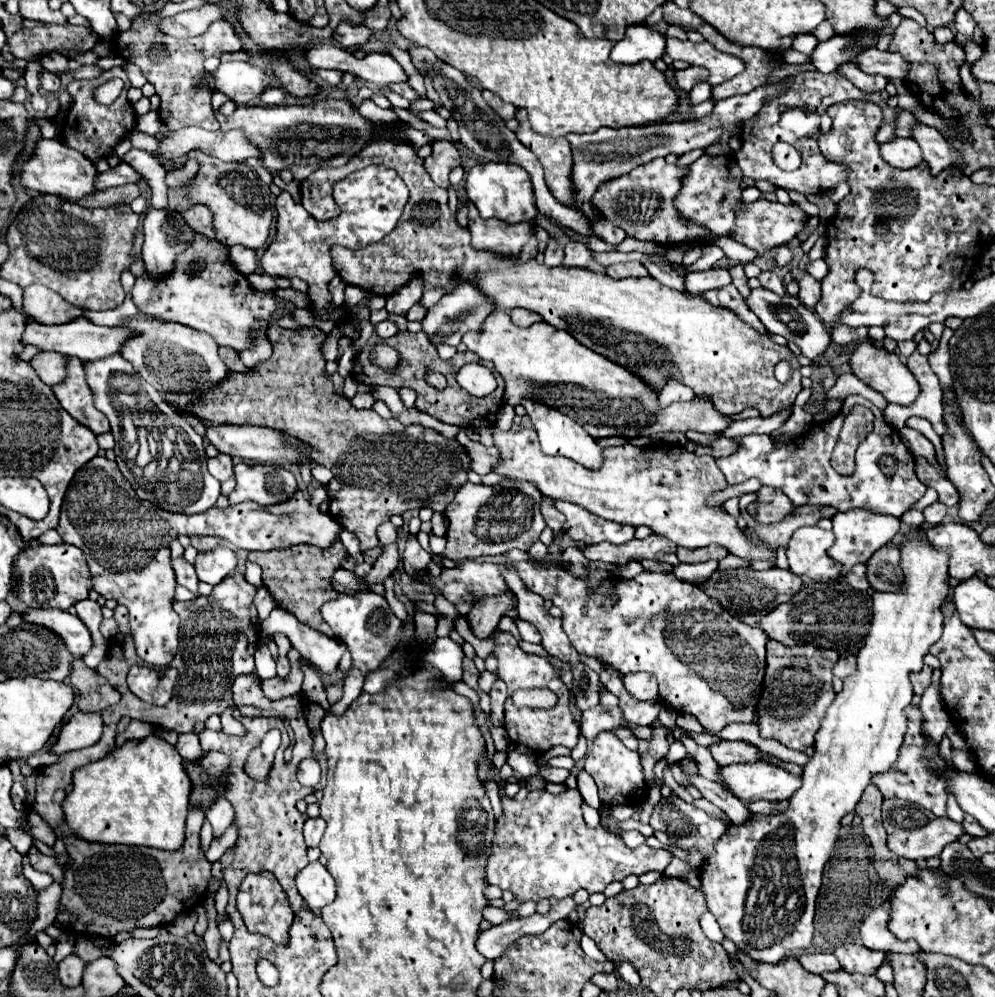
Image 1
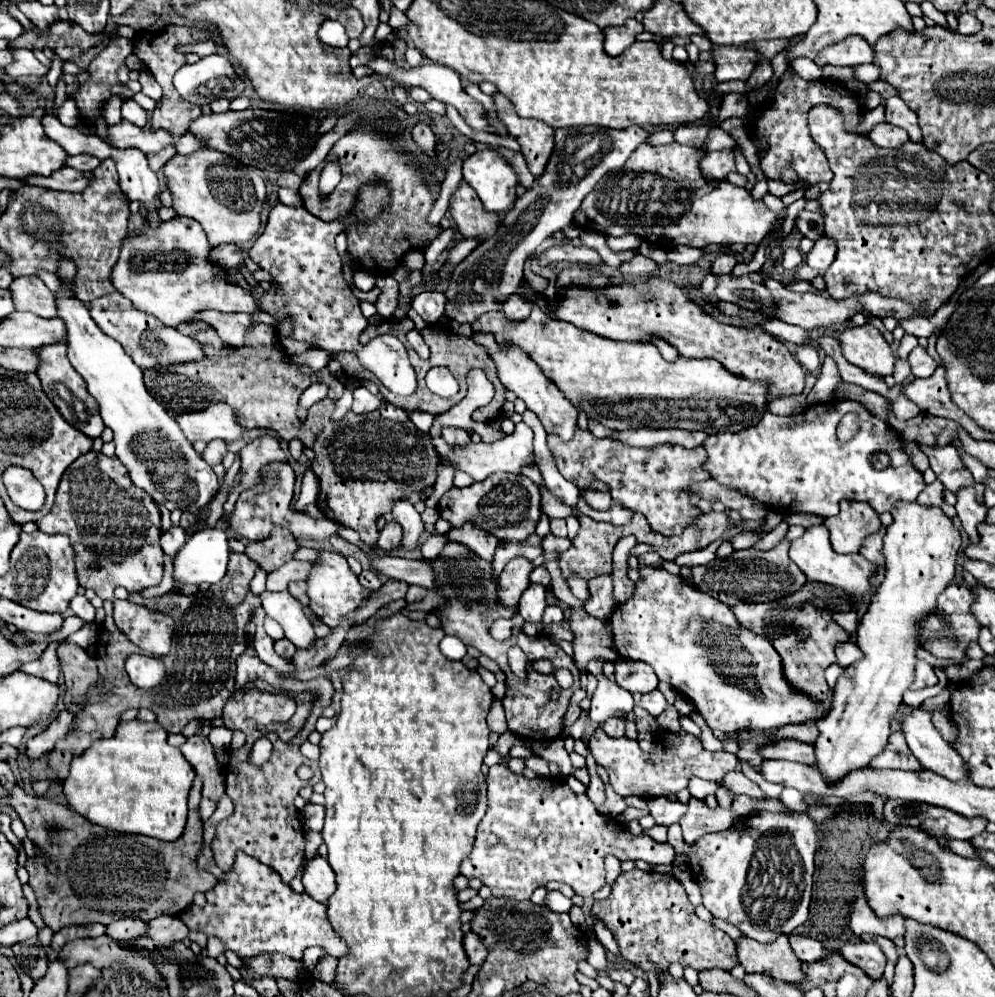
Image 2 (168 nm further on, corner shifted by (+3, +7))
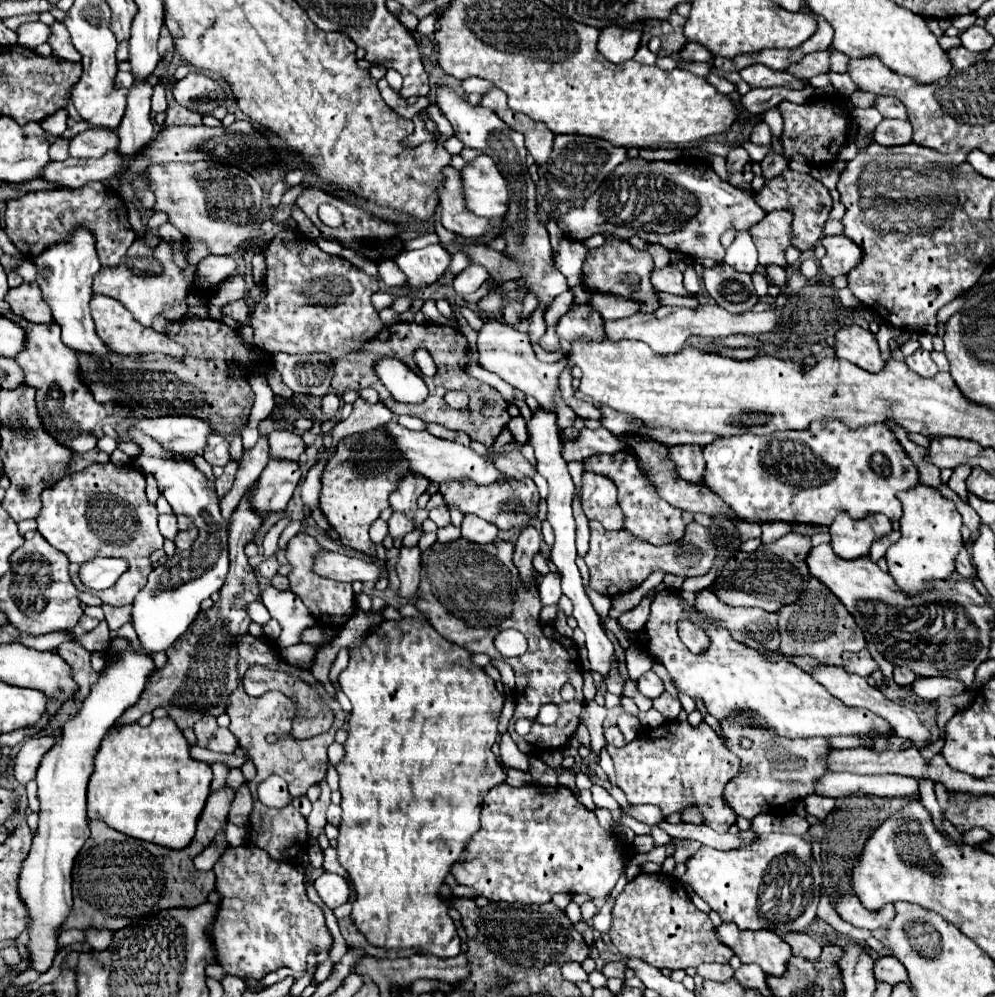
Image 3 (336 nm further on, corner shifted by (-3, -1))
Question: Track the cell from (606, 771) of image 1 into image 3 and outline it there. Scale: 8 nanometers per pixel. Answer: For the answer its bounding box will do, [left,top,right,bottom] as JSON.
[606,721,740,833]

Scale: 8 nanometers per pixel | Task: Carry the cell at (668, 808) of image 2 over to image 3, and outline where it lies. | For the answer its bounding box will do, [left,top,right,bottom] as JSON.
[628,805,664,825]

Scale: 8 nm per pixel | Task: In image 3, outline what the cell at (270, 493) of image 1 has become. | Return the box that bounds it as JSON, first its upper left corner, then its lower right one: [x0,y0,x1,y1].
[268,431,306,461]

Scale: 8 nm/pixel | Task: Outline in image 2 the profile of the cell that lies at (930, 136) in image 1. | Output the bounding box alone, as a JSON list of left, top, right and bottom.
[884,97,922,143]

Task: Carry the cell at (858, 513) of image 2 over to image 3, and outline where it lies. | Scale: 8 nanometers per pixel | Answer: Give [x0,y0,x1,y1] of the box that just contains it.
[830,513,892,559]

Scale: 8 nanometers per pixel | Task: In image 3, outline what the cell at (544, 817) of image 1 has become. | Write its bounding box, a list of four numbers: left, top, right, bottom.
[452,783,628,905]

